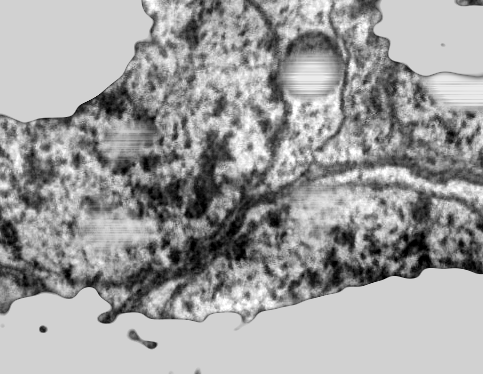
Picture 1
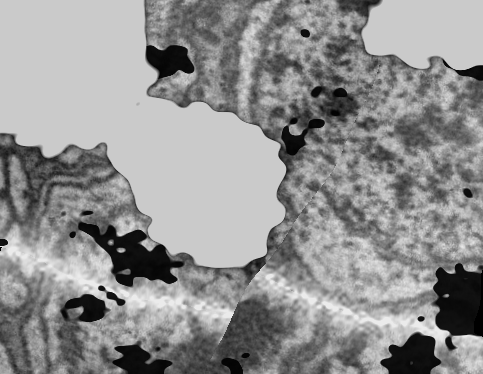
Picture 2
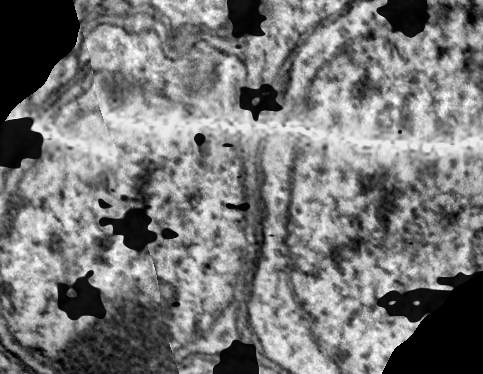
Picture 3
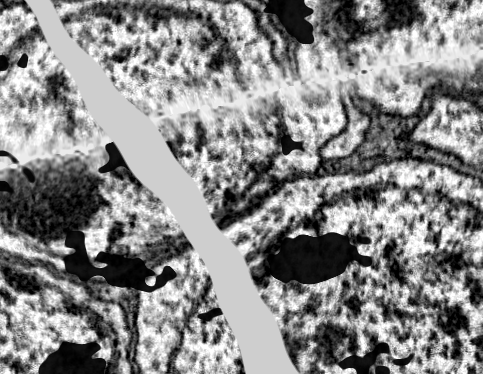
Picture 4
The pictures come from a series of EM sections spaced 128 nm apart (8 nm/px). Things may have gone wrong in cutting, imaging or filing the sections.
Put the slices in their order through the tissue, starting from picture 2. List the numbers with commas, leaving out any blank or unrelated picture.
2, 4, 3, 1

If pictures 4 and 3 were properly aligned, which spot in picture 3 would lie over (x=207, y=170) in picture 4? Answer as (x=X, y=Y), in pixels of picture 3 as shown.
(x=199, y=216)

